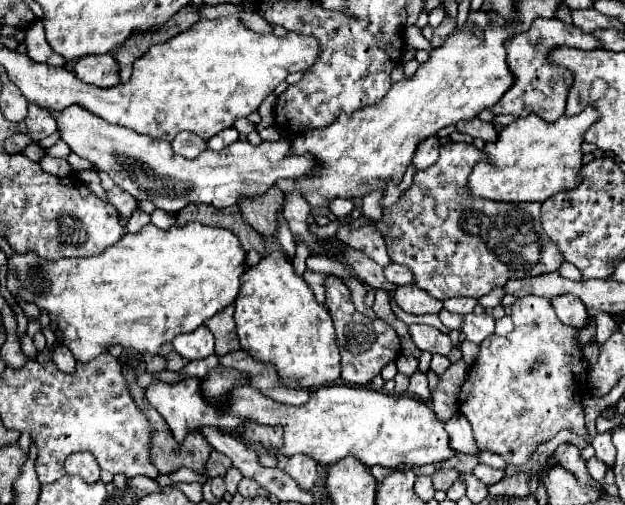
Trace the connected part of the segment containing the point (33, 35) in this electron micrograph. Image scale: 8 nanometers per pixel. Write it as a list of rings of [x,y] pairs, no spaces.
[[[38,19],[26,29],[26,55],[30,59],[40,63],[50,63],[52,66],[62,67],[64,61],[60,55],[52,50],[52,47],[46,43],[46,37],[44,37],[44,31],[42,31],[42,23],[38,23]]]

